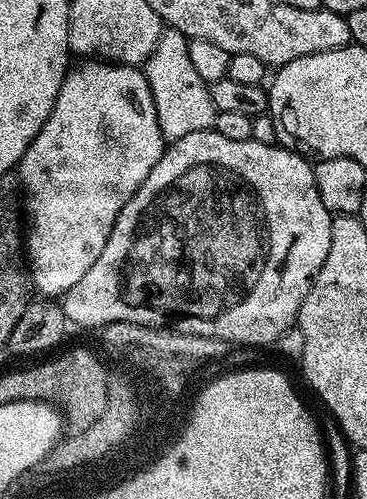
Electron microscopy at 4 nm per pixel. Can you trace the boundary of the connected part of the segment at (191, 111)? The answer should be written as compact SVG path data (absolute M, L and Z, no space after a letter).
M162 31L155 50L143 65L151 94L155 98L159 130L169 142L187 138L187 134L210 131L217 122L218 110L211 102L209 85L199 78L195 65L191 63L189 42L189 37L182 32Z

